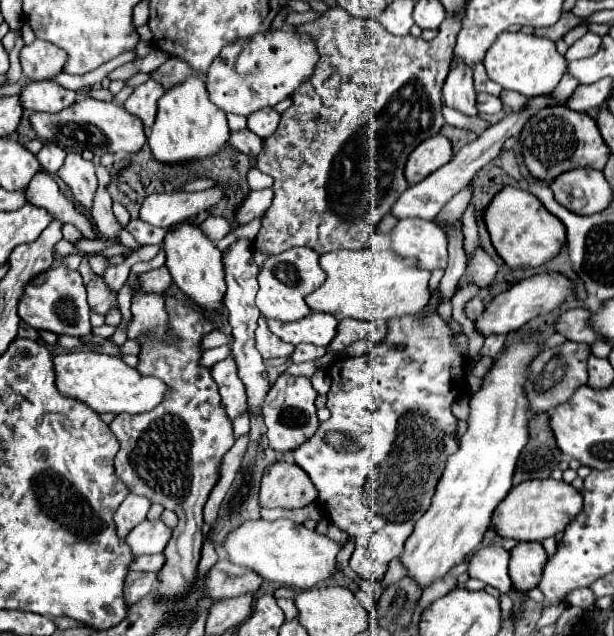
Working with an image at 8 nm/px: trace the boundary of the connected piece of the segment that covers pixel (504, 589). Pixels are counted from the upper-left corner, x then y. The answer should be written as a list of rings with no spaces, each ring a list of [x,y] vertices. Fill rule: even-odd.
[[[487,545],[477,549],[469,557],[467,573],[469,577],[481,579],[501,593],[509,593],[513,589],[513,581],[509,577],[509,553],[503,547]]]

